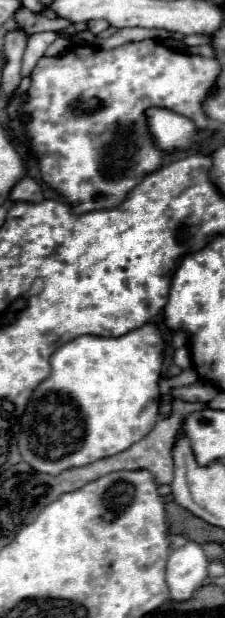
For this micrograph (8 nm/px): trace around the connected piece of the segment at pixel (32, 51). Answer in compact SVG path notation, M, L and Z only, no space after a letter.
M34 33L32 37L28 37L28 45L26 45L26 51L24 51L24 61L22 61L22 77L30 75L36 61L44 55L46 47L58 36L70 38L65 33Z

